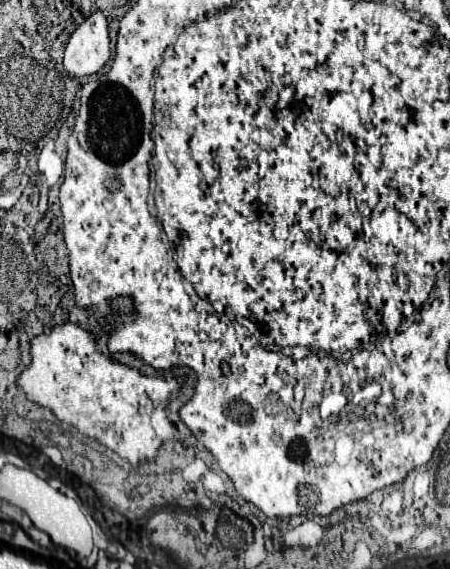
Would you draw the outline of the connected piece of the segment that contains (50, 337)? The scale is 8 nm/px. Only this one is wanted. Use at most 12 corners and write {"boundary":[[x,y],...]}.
{"boundary":[[78,322],[30,340],[30,402],[132,466],[180,390],[118,364]]}

